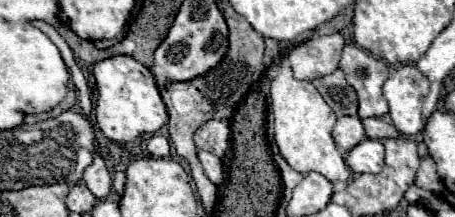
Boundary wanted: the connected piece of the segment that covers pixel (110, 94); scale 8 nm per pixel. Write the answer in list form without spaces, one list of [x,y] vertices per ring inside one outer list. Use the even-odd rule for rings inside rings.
[[[113,56],[93,66],[95,86],[99,98],[95,102],[97,126],[101,132],[113,142],[133,142],[143,134],[155,134],[167,122],[169,114],[165,110],[165,102],[161,100],[159,88],[151,70],[139,64],[131,56]]]

